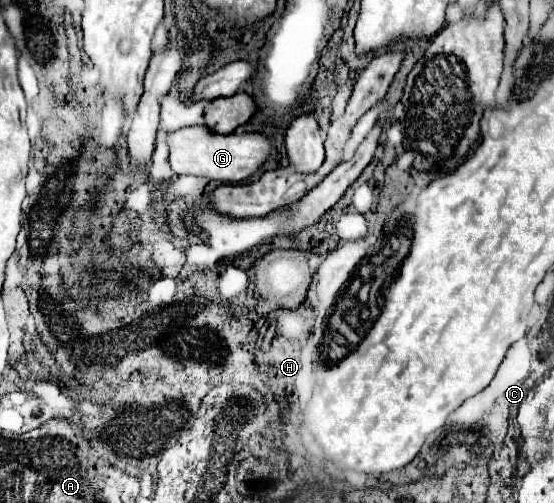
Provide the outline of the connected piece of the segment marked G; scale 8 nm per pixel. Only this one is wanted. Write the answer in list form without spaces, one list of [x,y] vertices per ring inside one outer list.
[[[206,125],[184,127],[168,135],[170,147],[170,165],[174,173],[200,175],[208,179],[216,179],[222,183],[240,183],[254,173],[272,157],[274,147],[272,141],[264,133],[230,133],[220,135]]]

